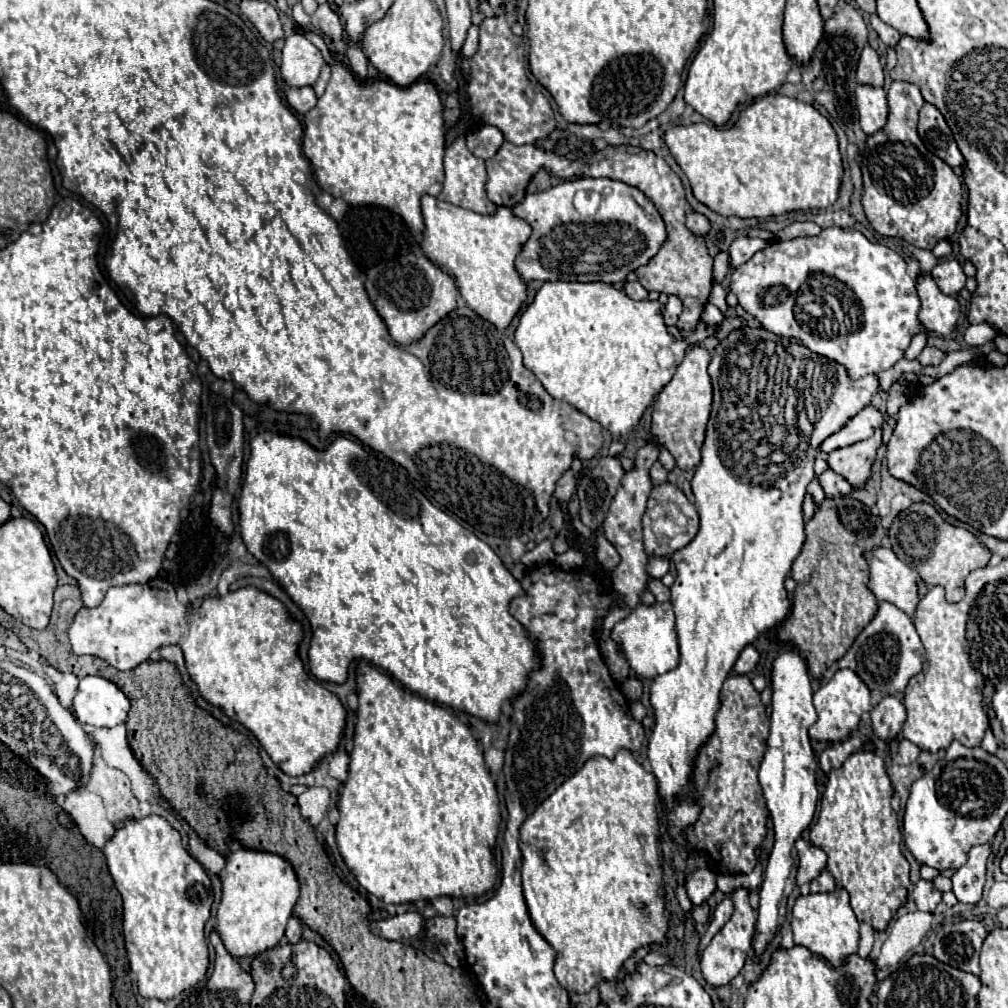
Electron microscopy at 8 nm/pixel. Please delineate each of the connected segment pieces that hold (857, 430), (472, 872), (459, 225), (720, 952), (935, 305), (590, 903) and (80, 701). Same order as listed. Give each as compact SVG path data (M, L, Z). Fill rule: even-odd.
M866 406L860 414L856 414L842 430L838 430L836 434L832 434L830 438L826 438L820 446L822 452L832 452L850 444L856 444L860 440L866 440L874 434L876 428L882 428L886 424L886 416L878 410L874 410L872 406Z
M362 662L356 670L356 682L358 682L358 722L354 732L354 750L352 750L352 762L348 770L348 780L342 786L338 812L340 822L336 824L336 840L340 854L348 866L348 870L356 876L360 886L364 886L370 894L384 902L392 904L404 904L404 902L416 902L416 900L434 900L438 896L450 896L450 898L468 898L468 896L482 896L488 890L492 890L496 882L496 866L492 864L492 850L496 846L498 826L500 826L500 806L498 806L498 794L496 784L486 768L483 751L479 743L474 740L468 726L464 726L448 708L436 706L434 702L406 690L400 682L378 670L376 666Z
M434 196L422 198L422 214L424 214L424 224L426 224L422 252L456 280L460 296L468 302L470 308L474 308L474 312L478 312L484 320L492 322L498 330L508 328L508 324L518 314L520 306L526 300L528 284L518 274L514 262L516 262L516 256L522 252L522 246L530 238L532 226L526 220L518 218L512 212L512 208L506 208L506 206L498 206L496 214L478 214L478 212L454 206L450 202L442 202Z
M736 888L734 892L730 892L730 898L734 902L732 918L722 926L722 930L710 940L710 944L702 952L702 976L712 986L724 986L724 984L732 982L736 978L736 974L742 970L748 950L752 948L756 912L748 904L748 888Z
M922 274L918 278L918 296L922 302L920 320L928 332L936 332L940 336L948 336L960 318L960 304L956 298L946 296L936 286L930 274Z
M622 750L616 754L614 760L608 760L604 756L594 756L590 758L570 780L566 780L552 796L548 796L530 818L524 820L520 828L520 852L522 852L521 881L523 894L528 907L528 912L532 923L538 932L550 942L550 946L556 950L556 964L554 972L558 982L568 990L568 992L590 992L600 978L614 982L618 978L618 972L624 964L626 958L630 958L638 948L650 946L650 944L666 944L666 934L668 934L668 920L670 920L670 910L666 906L666 886L664 886L664 874L660 866L660 852L658 852L658 838L660 838L660 796L658 796L658 784L654 774L646 772L630 752ZM568 972L578 972L572 974L574 980L568 978Z
M86 676L80 680L72 706L82 724L112 728L126 722L130 700L114 682L102 676Z

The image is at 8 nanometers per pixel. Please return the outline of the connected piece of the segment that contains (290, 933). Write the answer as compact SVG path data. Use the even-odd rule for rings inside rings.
M292 916L292 918L288 920L286 940L288 940L290 944L294 944L294 942L298 942L300 938L302 938L302 920L300 920L298 916Z

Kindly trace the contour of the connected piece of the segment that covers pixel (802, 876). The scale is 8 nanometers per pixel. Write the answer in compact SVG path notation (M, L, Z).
M802 838L796 840L796 850L798 850L798 860L800 860L796 882L798 886L802 886L820 876L820 872L826 868L826 854L822 848L810 842L804 842Z

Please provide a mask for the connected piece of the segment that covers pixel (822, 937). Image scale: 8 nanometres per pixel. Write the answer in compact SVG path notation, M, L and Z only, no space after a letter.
M836 888L828 894L808 894L800 896L792 908L792 932L794 944L810 948L810 952L822 956L832 966L840 966L848 956L858 952L858 920L850 908L848 892Z

